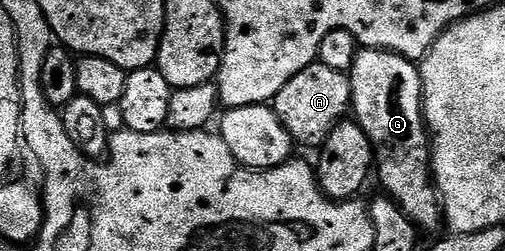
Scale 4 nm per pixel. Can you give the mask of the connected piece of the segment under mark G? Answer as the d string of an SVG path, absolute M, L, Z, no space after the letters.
M361 48L355 66L347 73L351 82L355 122L373 142L375 180L385 187L384 195L396 202L408 214L418 229L433 232L443 224L443 209L431 171L431 137L425 122L425 105L421 91L421 70L414 61L403 58L398 52L384 48Z

